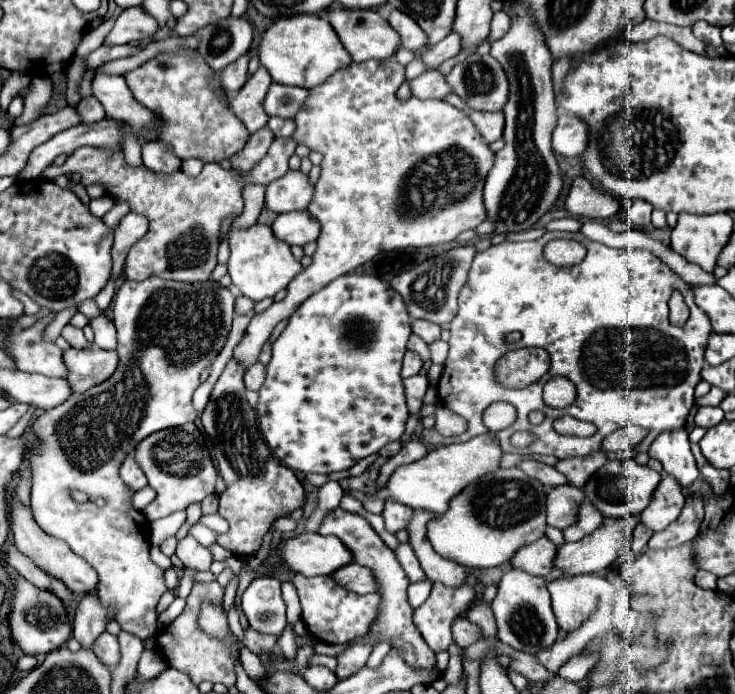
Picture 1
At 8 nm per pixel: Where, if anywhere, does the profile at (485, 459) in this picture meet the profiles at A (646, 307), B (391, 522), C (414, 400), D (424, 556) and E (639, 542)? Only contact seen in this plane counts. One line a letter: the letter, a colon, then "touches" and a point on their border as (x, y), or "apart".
A: touches (458, 442)
B: touches (402, 503)
C: apart
D: touches (426, 510)
E: apart

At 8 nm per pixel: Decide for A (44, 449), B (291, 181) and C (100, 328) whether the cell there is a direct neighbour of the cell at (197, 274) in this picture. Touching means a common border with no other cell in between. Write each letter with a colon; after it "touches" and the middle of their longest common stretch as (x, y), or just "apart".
A: touches (166, 279)
B: touches (278, 177)
C: apart

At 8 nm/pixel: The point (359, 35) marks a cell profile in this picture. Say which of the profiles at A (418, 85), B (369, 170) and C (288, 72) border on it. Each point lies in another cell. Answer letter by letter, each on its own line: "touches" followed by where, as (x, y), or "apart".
A: apart
B: touches (372, 58)
C: touches (337, 36)

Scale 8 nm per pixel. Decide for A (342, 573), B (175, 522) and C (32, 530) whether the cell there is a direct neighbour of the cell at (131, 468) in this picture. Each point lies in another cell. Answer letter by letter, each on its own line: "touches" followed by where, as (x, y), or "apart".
A: apart
B: apart
C: apart

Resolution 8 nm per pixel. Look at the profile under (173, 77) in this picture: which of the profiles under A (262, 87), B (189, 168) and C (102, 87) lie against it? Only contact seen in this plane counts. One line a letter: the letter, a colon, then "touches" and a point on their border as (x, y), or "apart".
A: touches (238, 118)
B: touches (194, 157)
C: touches (137, 100)

